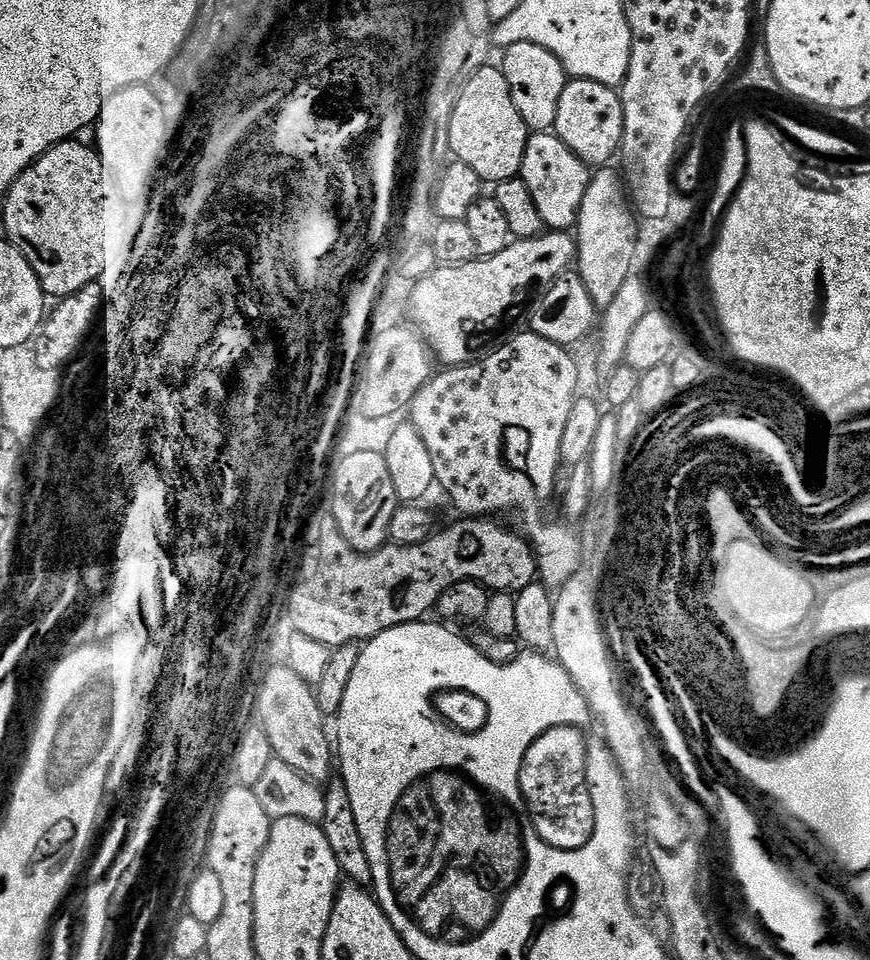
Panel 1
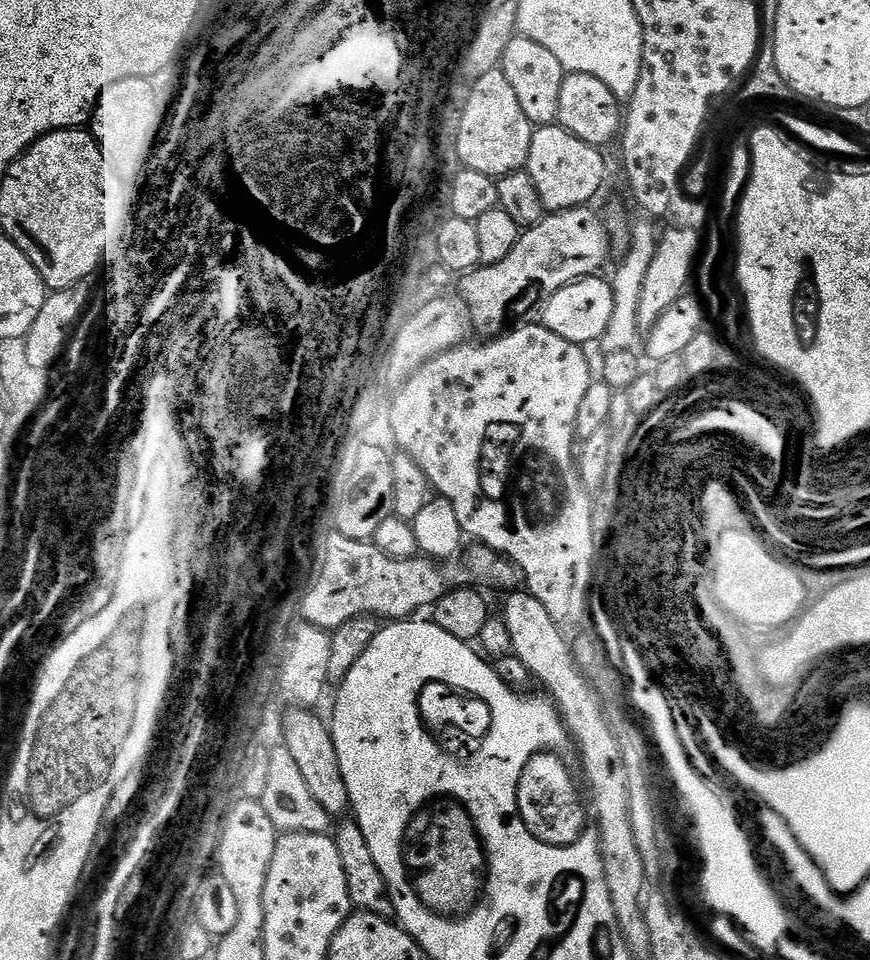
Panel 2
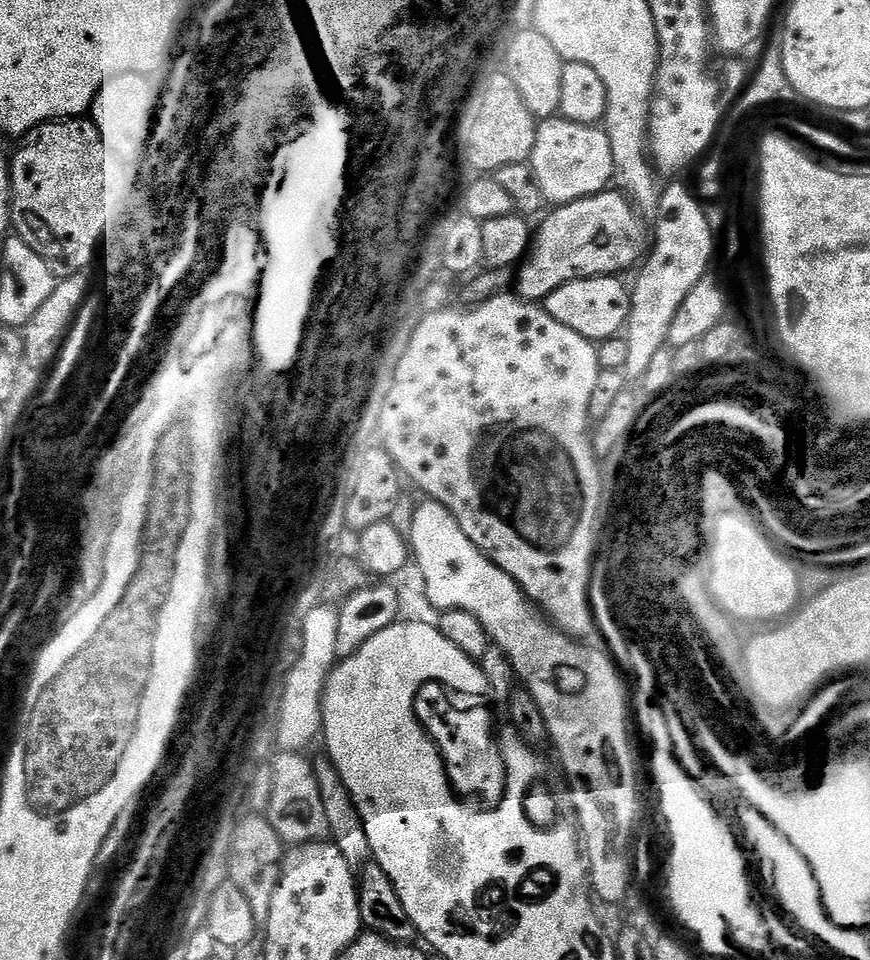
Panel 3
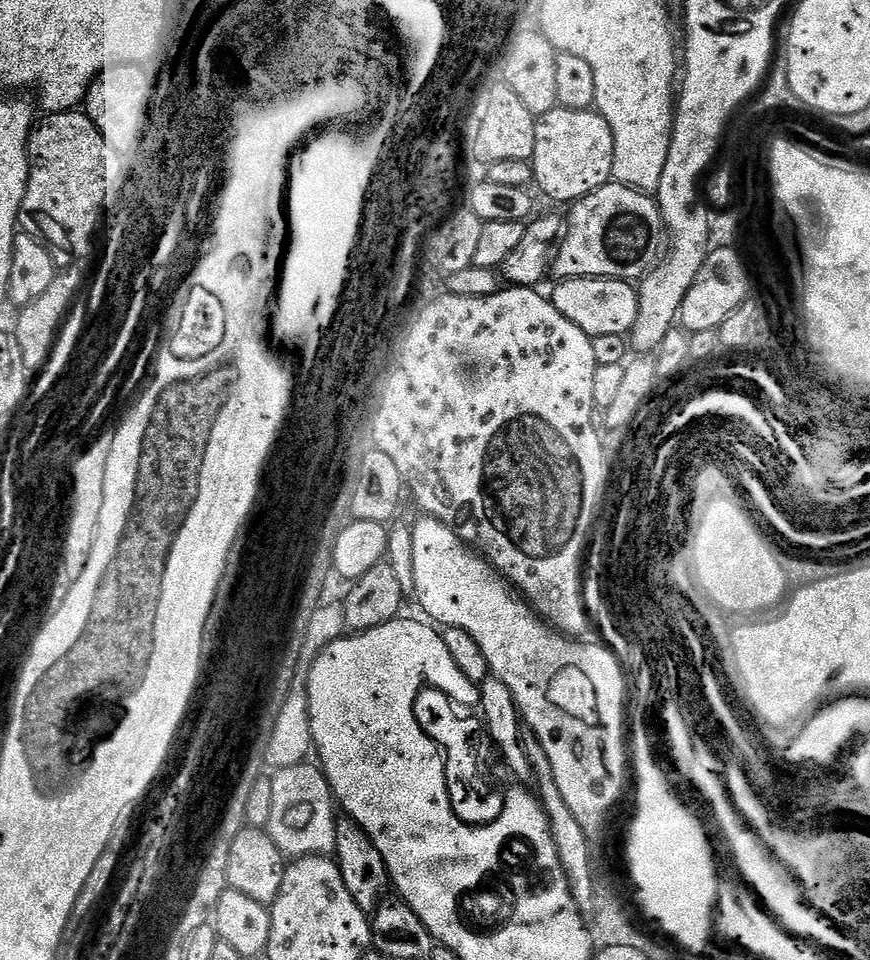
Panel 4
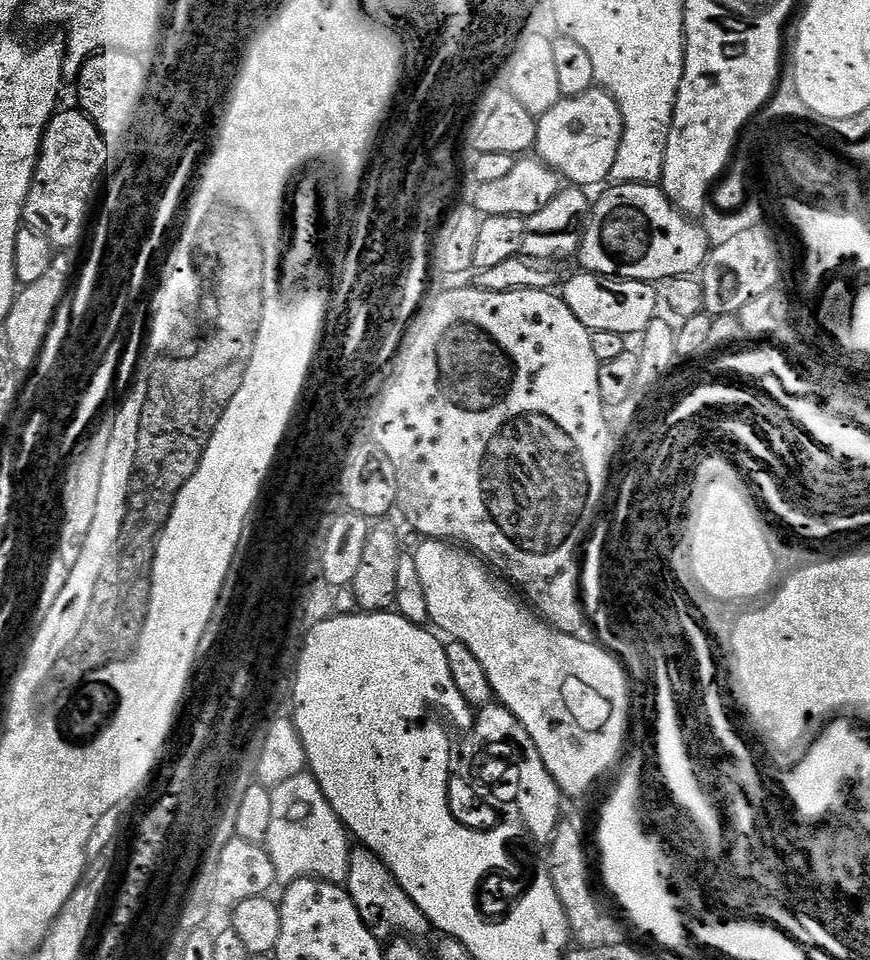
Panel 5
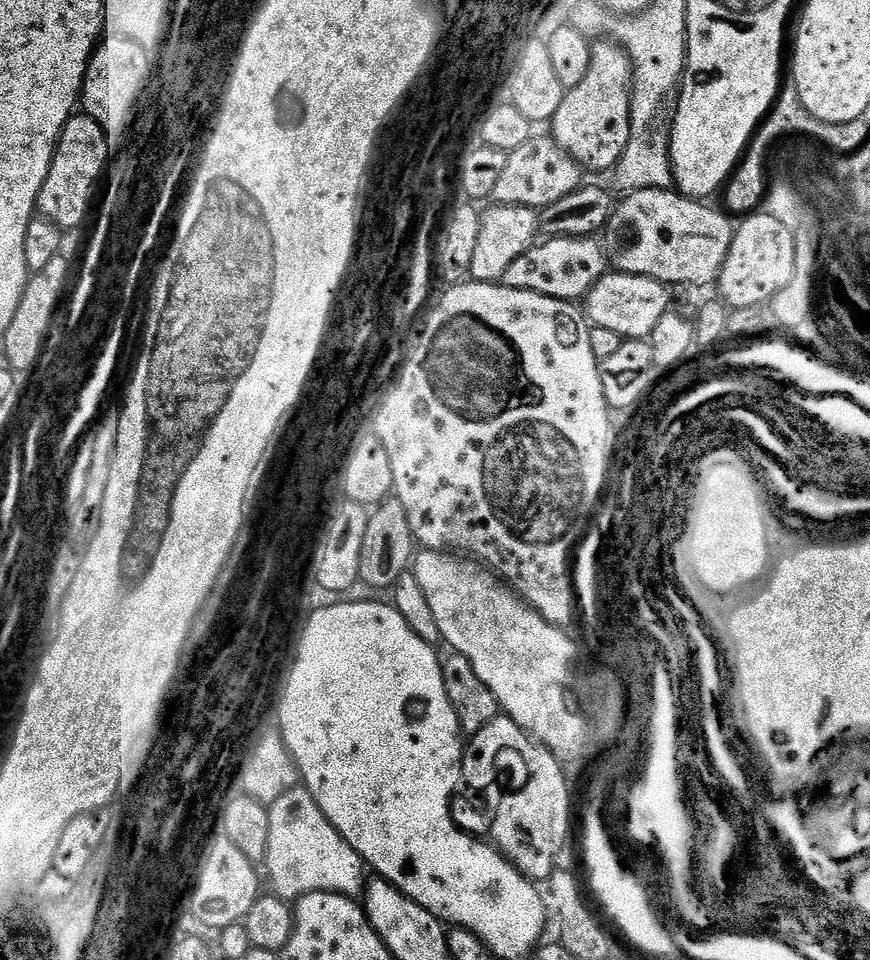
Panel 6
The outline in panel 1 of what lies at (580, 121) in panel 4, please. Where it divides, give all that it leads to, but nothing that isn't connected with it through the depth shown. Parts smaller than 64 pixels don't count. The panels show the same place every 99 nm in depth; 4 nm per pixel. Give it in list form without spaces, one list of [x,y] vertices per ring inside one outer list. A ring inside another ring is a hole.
[[[555,131],[532,132],[529,135],[528,141],[526,142],[526,154],[522,158],[519,179],[526,182],[526,190],[530,190],[530,195],[534,197],[534,203],[538,206],[538,214],[542,214],[542,222],[544,223],[545,229],[553,232],[568,232],[569,230],[575,229],[579,218],[579,208],[582,206],[582,200],[586,195],[588,181],[590,179],[590,168],[589,165],[582,162],[582,158],[578,158],[578,154],[574,154],[574,150],[570,150],[570,146],[566,146],[566,142],[562,142],[562,138],[556,136]]]

